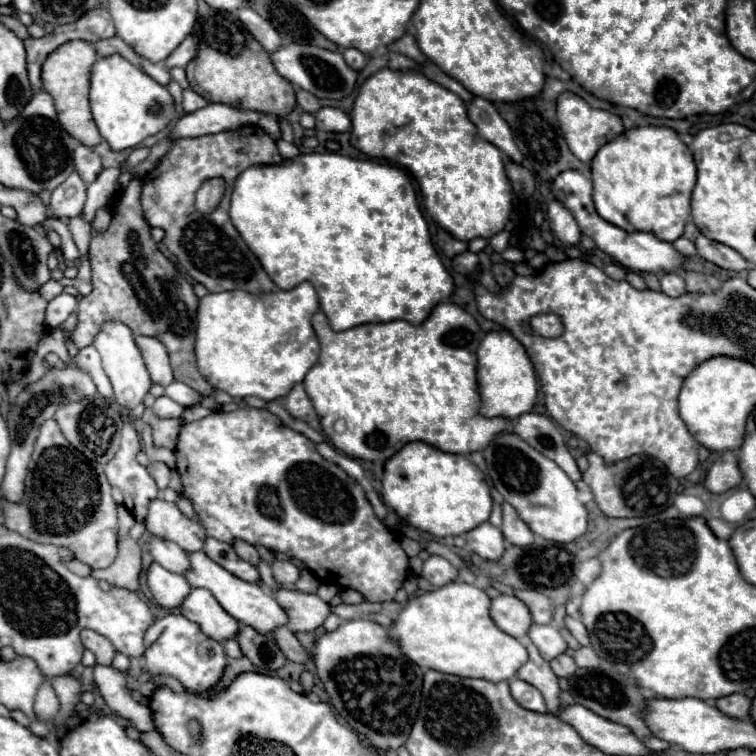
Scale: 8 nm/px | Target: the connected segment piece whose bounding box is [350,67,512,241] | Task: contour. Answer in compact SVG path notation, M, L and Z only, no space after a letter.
M384 67L360 85L350 117L350 143L368 157L388 159L410 171L418 181L426 213L444 229L448 229L456 239L492 239L504 229L512 211L512 185L506 177L502 151L478 135L476 125L468 117L466 103L456 93L444 89L440 83L428 79L420 71L412 71L408 75L408 71Z

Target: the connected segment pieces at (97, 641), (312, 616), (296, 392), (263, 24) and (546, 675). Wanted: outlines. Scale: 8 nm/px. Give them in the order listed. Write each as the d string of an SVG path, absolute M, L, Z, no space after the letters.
M84 629L80 633L80 639L82 639L84 647L96 655L96 663L98 665L110 665L112 663L116 649L106 637L102 637L100 633L96 633L92 629Z
M278 589L274 591L276 601L288 615L290 631L314 631L318 629L330 613L330 605L324 603L314 593L302 593L296 589Z
M302 383L294 385L294 389L286 395L284 399L284 407L288 409L288 413L300 421L314 421L316 419L316 411L312 407L310 397L306 395L306 389Z
M240 7L236 9L238 19L248 27L248 31L254 35L254 39L268 51L272 53L274 49L278 49L282 45L282 39L278 35L278 31L266 21L262 19L256 11L252 11L250 7Z
M522 637L520 641L522 641L524 647L528 649L528 655L530 655L530 657L528 657L528 661L520 667L518 677L520 677L522 681L534 685L534 687L542 693L542 697L544 697L544 701L546 701L546 705L548 705L548 711L550 711L550 713L556 713L556 711L560 709L560 705L562 705L558 679L556 679L554 671L550 669L550 663L540 657L538 649L534 647L534 643L532 643L528 637Z

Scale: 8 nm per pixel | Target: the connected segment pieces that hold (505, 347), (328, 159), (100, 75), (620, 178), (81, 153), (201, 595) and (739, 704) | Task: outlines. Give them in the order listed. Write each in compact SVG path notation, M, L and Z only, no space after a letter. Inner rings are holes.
M490 331L478 351L478 383L482 393L482 409L480 413L486 417L506 417L516 419L524 413L528 413L538 397L538 383L536 383L536 371L532 357L528 355L526 347L510 333L510 331Z
M300 153L292 159L284 159L280 165L256 165L248 167L248 171L242 171L234 183L234 191L230 197L230 219L234 227L240 231L240 237L248 243L250 251L260 259L260 265L264 271L268 271L270 279L280 287L280 289L294 289L302 281L310 281L320 297L320 307L326 313L330 327L334 331L346 331L356 325L364 323L386 323L394 319L404 319L414 325L420 325L428 313L442 301L446 301L452 295L454 283L450 273L444 269L438 253L432 247L428 225L418 209L416 193L402 169L390 167L390 165L380 165L372 161L362 161L362 159L352 159L344 157L338 153Z
M122 55L100 57L92 65L92 69L90 69L90 107L92 107L94 121L96 121L98 129L100 129L100 135L110 143L110 147L114 151L122 151L122 149L128 149L128 147L136 147L146 137L156 135L158 131L162 131L172 121L172 117L176 115L176 107L174 107L174 101L172 101L168 89L162 87L160 83L156 83L152 77L148 77L138 67L134 67ZM154 105L160 105L162 111L160 113L154 113Z
M634 127L600 147L592 159L594 205L602 219L624 231L648 231L660 241L682 237L690 217L690 195L696 185L692 151L670 127Z
M78 145L74 149L74 167L76 167L78 175L84 179L84 183L92 183L98 177L98 173L102 171L100 157L86 145Z
M192 589L180 605L180 611L216 641L230 639L238 633L238 621L222 609L208 589Z
M728 695L728 697L720 697L714 703L716 707L720 707L720 711L724 711L724 715L732 715L734 719L750 719L750 699L746 695Z

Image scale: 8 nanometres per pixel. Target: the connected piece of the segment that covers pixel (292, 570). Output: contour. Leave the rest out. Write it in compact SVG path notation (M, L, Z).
M276 559L272 563L272 571L274 571L274 579L278 583L294 585L298 581L298 577L300 577L300 569L292 561L280 561L280 559Z

